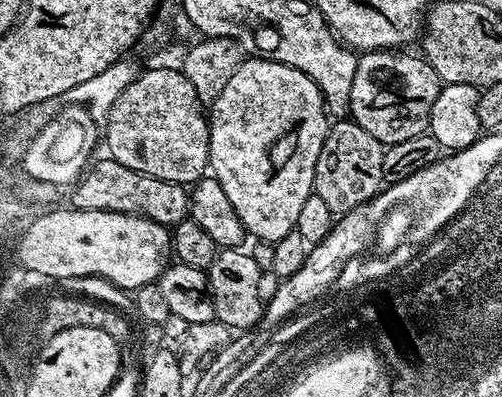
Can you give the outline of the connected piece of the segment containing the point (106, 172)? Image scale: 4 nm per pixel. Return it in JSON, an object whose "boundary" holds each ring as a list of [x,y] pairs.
{"boundary":[[[103,157],[86,176],[77,180],[74,191],[75,208],[84,211],[115,211],[129,215],[143,215],[157,223],[177,225],[190,214],[190,191],[183,184],[160,181],[151,175],[128,169],[109,157]]]}

